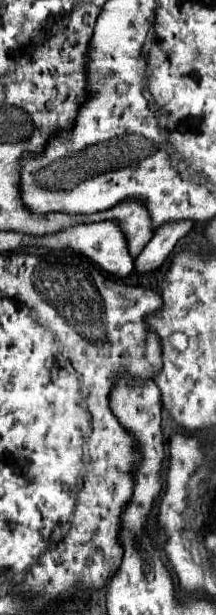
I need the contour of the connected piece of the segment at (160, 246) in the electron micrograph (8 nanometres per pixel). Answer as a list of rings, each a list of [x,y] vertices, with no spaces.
[[[171,222],[171,226],[159,226],[159,230],[155,230],[153,238],[143,248],[143,252],[135,258],[135,268],[139,272],[149,272],[159,268],[165,262],[165,258],[173,252],[175,244],[183,236],[187,236],[191,226],[193,222]]]

